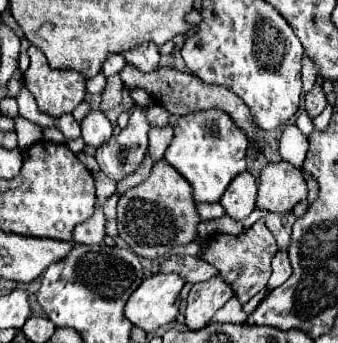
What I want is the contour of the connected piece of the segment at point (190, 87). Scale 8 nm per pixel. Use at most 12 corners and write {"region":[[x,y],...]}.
{"region":[[127,64],[123,84],[147,90],[175,116],[213,106],[225,110],[249,146],[257,126],[249,108],[229,90],[193,74]]}

